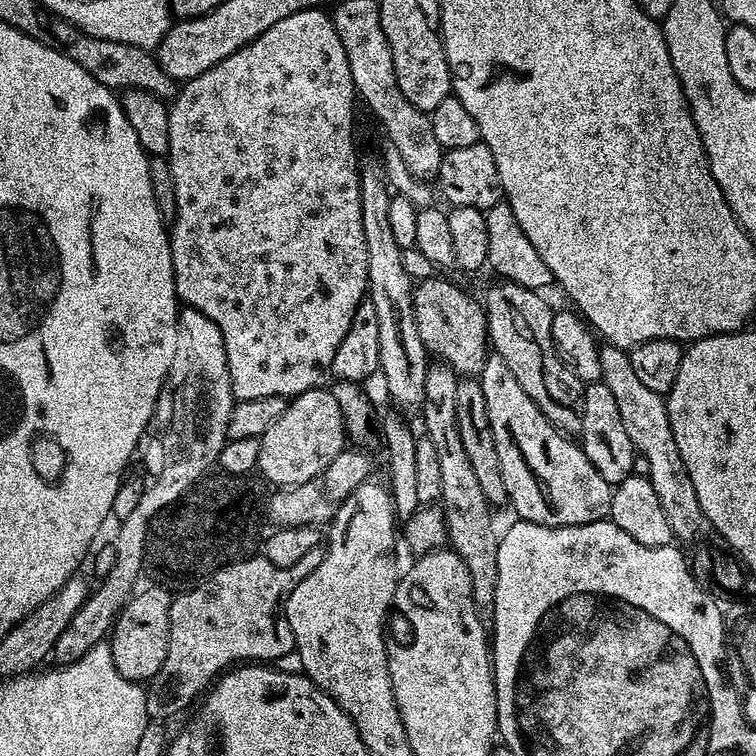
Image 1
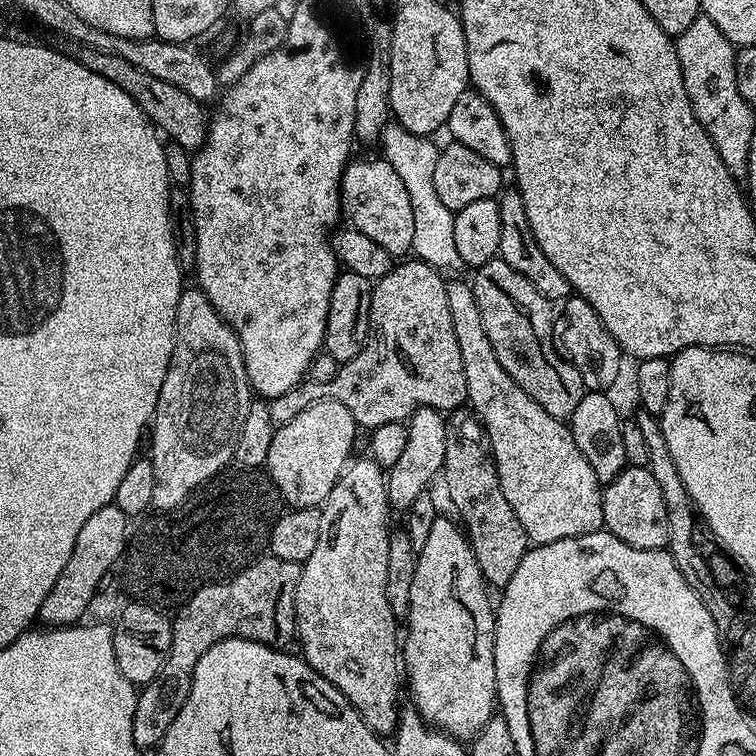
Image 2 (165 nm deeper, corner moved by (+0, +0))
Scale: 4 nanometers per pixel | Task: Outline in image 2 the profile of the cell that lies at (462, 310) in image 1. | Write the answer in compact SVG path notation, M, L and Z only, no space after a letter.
M408 259L400 262L405 264L397 263L384 277L373 283L368 337L358 354L341 365L331 383L326 385L327 397L346 406L357 425L363 429L375 430L390 422L405 421L418 408L450 412L460 405L464 406L467 401L466 376L458 340L454 338L450 302L446 302L448 285L445 277L440 277L443 275L425 260Z

